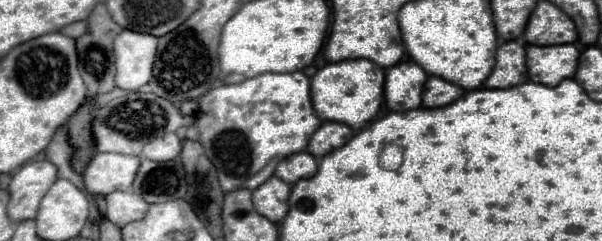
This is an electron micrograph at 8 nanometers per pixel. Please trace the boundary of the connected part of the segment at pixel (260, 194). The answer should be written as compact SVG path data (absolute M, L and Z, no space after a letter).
M276 176L268 178L262 186L258 186L252 192L256 212L266 216L270 222L280 222L288 214L290 210L288 196L290 196L290 186Z

